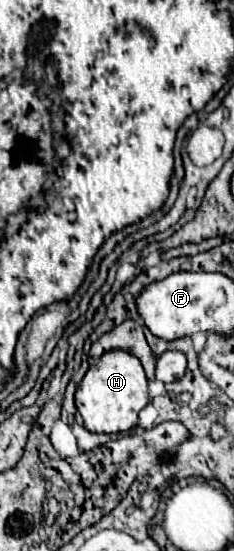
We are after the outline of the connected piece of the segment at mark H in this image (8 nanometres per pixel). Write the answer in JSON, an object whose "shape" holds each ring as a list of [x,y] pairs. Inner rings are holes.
{"shape":[[[119,348],[105,352],[93,366],[89,366],[75,392],[75,406],[89,432],[125,432],[135,428],[137,414],[147,402],[147,378],[141,362]]]}

